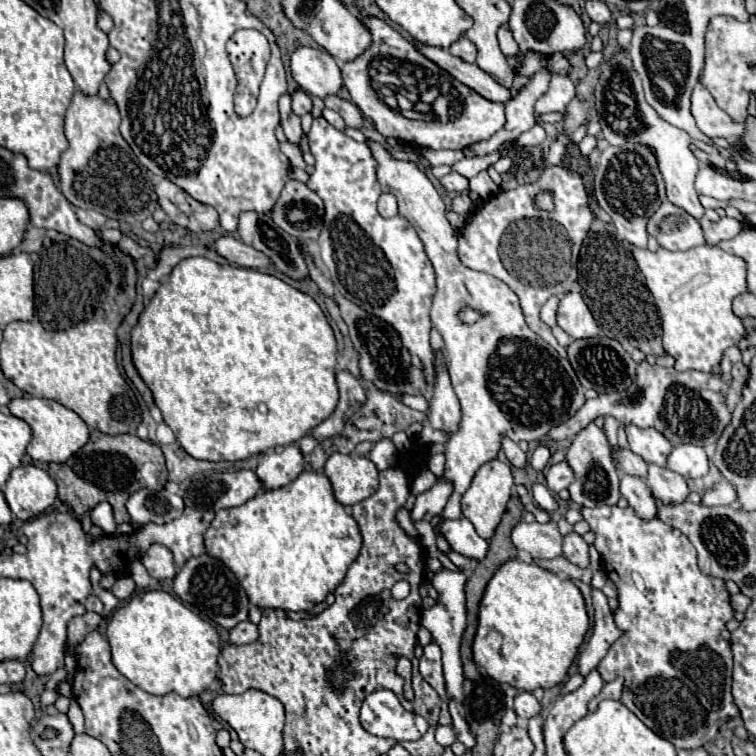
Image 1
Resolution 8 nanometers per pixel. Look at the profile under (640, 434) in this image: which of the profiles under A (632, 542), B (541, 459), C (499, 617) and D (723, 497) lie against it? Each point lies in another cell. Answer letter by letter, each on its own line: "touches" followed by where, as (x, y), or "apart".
A: apart
B: apart
C: apart
D: apart

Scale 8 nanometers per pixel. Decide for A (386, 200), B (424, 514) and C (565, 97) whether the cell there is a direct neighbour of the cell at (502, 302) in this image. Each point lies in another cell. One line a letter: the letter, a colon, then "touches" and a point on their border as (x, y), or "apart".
A: touches (395, 198)
B: touches (433, 485)
C: apart

